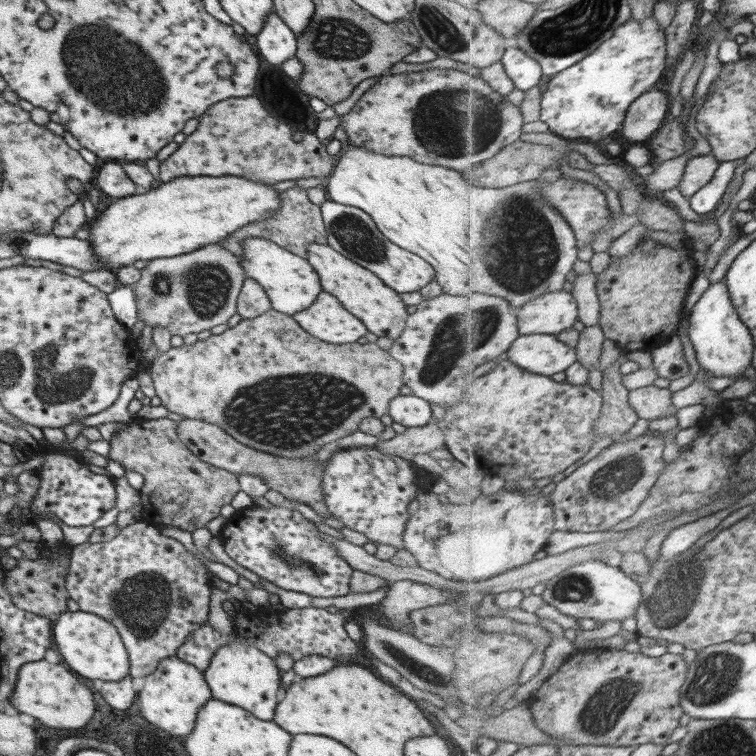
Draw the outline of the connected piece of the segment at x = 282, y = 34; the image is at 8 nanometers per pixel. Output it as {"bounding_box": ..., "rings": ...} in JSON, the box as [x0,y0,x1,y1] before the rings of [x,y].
{"bounding_box":[255,12,296,65],"rings":[[[274,12],[266,16],[260,31],[255,35],[259,58],[265,58],[269,64],[280,65],[284,60],[293,58],[296,51],[296,37],[289,27]]]}

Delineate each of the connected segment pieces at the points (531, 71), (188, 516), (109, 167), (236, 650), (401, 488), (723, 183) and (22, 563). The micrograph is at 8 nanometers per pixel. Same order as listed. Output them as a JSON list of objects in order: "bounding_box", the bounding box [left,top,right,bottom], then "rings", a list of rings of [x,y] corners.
[{"bounding_box":[501,46,543,92],"rings":[[[517,46],[508,47],[501,61],[516,88],[524,92],[535,88],[543,80],[542,64]]]},{"bounding_box":[107,417,240,533],"rings":[[[167,417],[151,419],[146,421],[146,425],[127,422],[124,429],[119,429],[108,440],[107,459],[119,462],[123,471],[133,471],[143,477],[143,485],[138,490],[142,506],[141,520],[155,527],[174,526],[191,533],[197,528],[205,527],[209,520],[218,516],[219,508],[229,504],[240,488],[237,475],[210,466],[187,450],[186,445],[177,438],[176,423]]]},{"bounding_box":[92,162,139,199],"rings":[[[120,162],[104,163],[97,172],[97,177],[92,180],[92,184],[95,190],[103,192],[105,199],[110,197],[119,199],[139,191],[134,182],[127,178]]]},{"bounding_box":[202,639,280,721],"rings":[[[231,639],[214,650],[206,669],[202,671],[213,699],[238,706],[262,721],[273,718],[278,703],[276,694],[280,691],[280,674],[269,655],[243,639]]]},{"bounding_box":[321,447,418,550],"rings":[[[347,447],[337,449],[324,462],[325,470],[321,476],[322,502],[329,516],[336,518],[343,526],[364,534],[371,543],[388,544],[396,550],[402,548],[402,534],[408,521],[407,504],[414,499],[415,481],[418,466],[404,458],[383,454],[373,447]]]},{"bounding_box":[688,161,737,215],"rings":[[[734,161],[720,163],[713,180],[688,199],[692,210],[700,215],[716,210],[734,180],[737,166]]]},{"bounding_box":[2,543,68,616],"rings":[[[64,543],[46,547],[38,545],[38,555],[34,560],[29,560],[21,555],[10,570],[2,570],[2,585],[7,589],[11,602],[21,611],[35,615],[48,616],[68,611],[65,600],[68,592],[65,588],[65,579],[68,569],[68,558],[64,557]]]}]

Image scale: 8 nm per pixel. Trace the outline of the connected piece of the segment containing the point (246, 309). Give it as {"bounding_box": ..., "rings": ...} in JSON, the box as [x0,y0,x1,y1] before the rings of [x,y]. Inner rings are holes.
{"bounding_box":[236,276,271,319],"rings":[[[245,276],[236,298],[236,313],[241,319],[251,319],[269,309],[271,305],[265,291],[254,280]]]}

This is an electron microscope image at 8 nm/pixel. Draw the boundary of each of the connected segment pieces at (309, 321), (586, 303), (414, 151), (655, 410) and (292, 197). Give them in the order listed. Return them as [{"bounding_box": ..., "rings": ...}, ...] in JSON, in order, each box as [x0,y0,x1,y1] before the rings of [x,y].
[{"bounding_box":[292,290,368,345],"rings":[[[323,290],[311,305],[292,317],[310,336],[333,345],[356,342],[368,331],[332,294]]]},{"bounding_box":[568,272,601,327],"rings":[[[591,272],[576,275],[568,289],[577,299],[581,322],[587,327],[597,325],[601,316],[601,304],[597,296],[597,274]]]},{"bounding_box":[338,64,509,172],"rings":[[[449,64],[446,69],[429,68],[395,75],[386,72],[379,76],[376,83],[361,94],[361,97],[357,99],[347,114],[343,114],[343,118],[339,121],[338,126],[341,126],[340,128],[345,132],[347,136],[346,142],[351,146],[365,147],[370,151],[376,152],[377,154],[381,153],[382,155],[408,156],[418,163],[444,166],[445,168],[460,172],[469,168],[475,170],[482,162],[485,162],[489,158],[492,159],[507,147],[507,144],[493,144],[493,146],[489,146],[495,140],[495,136],[497,136],[497,132],[501,128],[501,116],[499,116],[499,112],[501,112],[501,104],[503,102],[509,102],[506,94],[499,94],[487,81],[480,77],[476,69],[468,70]]]},{"bounding_box":[628,386,673,421],"rings":[[[647,386],[630,391],[628,398],[640,418],[652,421],[666,416],[667,409],[673,405],[673,393],[669,388]]]},{"bounding_box":[219,186,326,259],"rings":[[[295,186],[281,191],[279,194],[281,194],[280,207],[277,209],[277,212],[274,212],[269,217],[269,220],[257,222],[257,224],[249,224],[249,226],[237,229],[231,233],[231,236],[226,236],[225,242],[219,245],[231,251],[240,259],[240,254],[242,253],[241,240],[247,238],[247,236],[257,236],[257,238],[267,238],[271,242],[277,243],[277,246],[285,247],[285,250],[291,250],[293,254],[305,258],[306,246],[309,243],[326,243],[326,232],[320,208],[307,199],[305,189]]]}]

